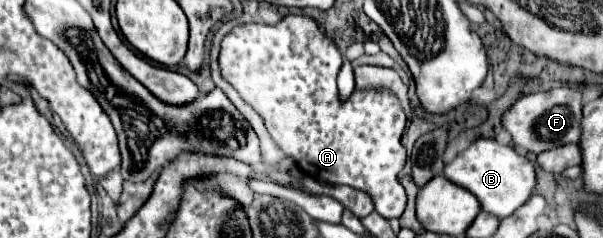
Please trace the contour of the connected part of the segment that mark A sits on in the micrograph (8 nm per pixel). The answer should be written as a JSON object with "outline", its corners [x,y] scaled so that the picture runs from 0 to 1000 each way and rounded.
{"outline":[[[474,67],[458,109],[391,109],[368,168],[365,286],[368,319],[434,487],[451,588],[491,672],[504,731],[600,798],[614,815],[627,899],[663,916],[673,874],[673,807],[660,765],[660,723],[673,689],[663,597],[673,529],[670,462],[653,395],[624,378],[590,378],[564,437],[557,319],[567,227],[517,76]]]}

